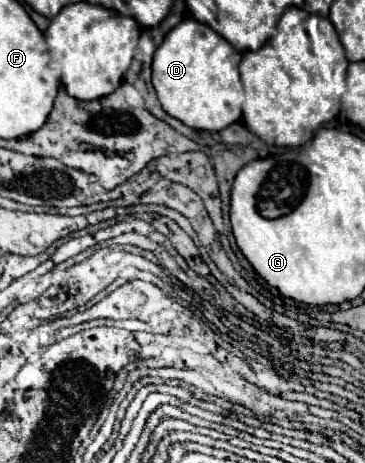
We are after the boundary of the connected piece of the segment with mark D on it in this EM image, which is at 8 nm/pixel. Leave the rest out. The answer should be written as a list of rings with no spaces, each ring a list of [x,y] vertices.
[[[186,19],[176,25],[156,49],[152,61],[152,85],[162,109],[200,131],[220,131],[240,121],[246,99],[240,77],[244,53],[250,51],[243,54],[236,51],[222,35],[196,19]]]

